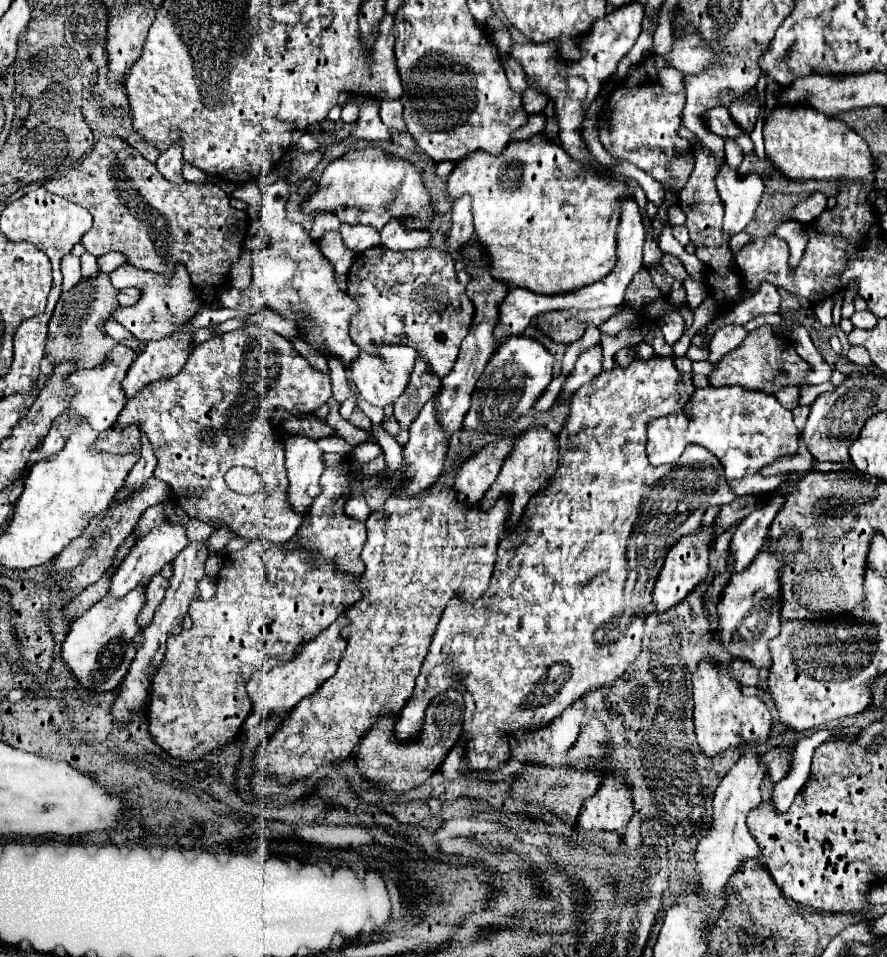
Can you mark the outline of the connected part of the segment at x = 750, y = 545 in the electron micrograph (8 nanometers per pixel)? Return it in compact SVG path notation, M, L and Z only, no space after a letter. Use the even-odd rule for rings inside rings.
M774 495L766 507L760 511L750 513L742 523L738 525L732 541L730 541L730 555L732 555L732 571L742 573L752 559L760 553L760 547L764 539L768 537L768 525L772 523L772 517L778 513L778 505L784 503L784 495Z

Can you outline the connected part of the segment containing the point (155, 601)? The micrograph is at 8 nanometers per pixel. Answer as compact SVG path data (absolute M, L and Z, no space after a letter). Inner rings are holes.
M156 575L154 581L146 587L146 603L142 607L142 613L138 615L138 623L140 623L138 627L140 629L146 629L152 623L152 617L154 617L158 605L164 601L164 591L168 589L166 585L168 583L164 581L164 577L162 575Z

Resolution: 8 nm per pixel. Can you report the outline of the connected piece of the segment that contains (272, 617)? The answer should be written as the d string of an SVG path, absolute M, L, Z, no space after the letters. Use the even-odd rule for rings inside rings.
M380 457L380 461L372 461L372 469L352 469L352 465L348 465L346 473L340 475L338 467L326 469L320 479L322 495L316 497L310 517L304 519L300 533L296 533L302 545L288 549L266 541L252 541L244 551L234 551L224 557L214 597L190 601L188 615L192 617L192 627L168 639L166 661L152 681L148 703L148 731L152 741L168 755L182 761L198 761L210 751L232 741L252 711L252 699L244 693L244 685L252 671L292 661L300 651L300 645L312 641L312 637L320 635L344 611L360 601L360 589L352 581L352 575L360 577L360 573L364 573L360 553L366 543L366 525L344 515L344 503L350 497L346 491L352 481L372 477L384 467L384 457ZM314 555L320 555L318 569L306 565Z

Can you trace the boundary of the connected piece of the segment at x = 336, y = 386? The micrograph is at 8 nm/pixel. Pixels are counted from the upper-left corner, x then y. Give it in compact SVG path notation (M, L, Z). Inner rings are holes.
M330 361L330 377L332 377L332 401L342 405L352 393L350 393L350 385L346 381L346 373L344 367L338 361Z

